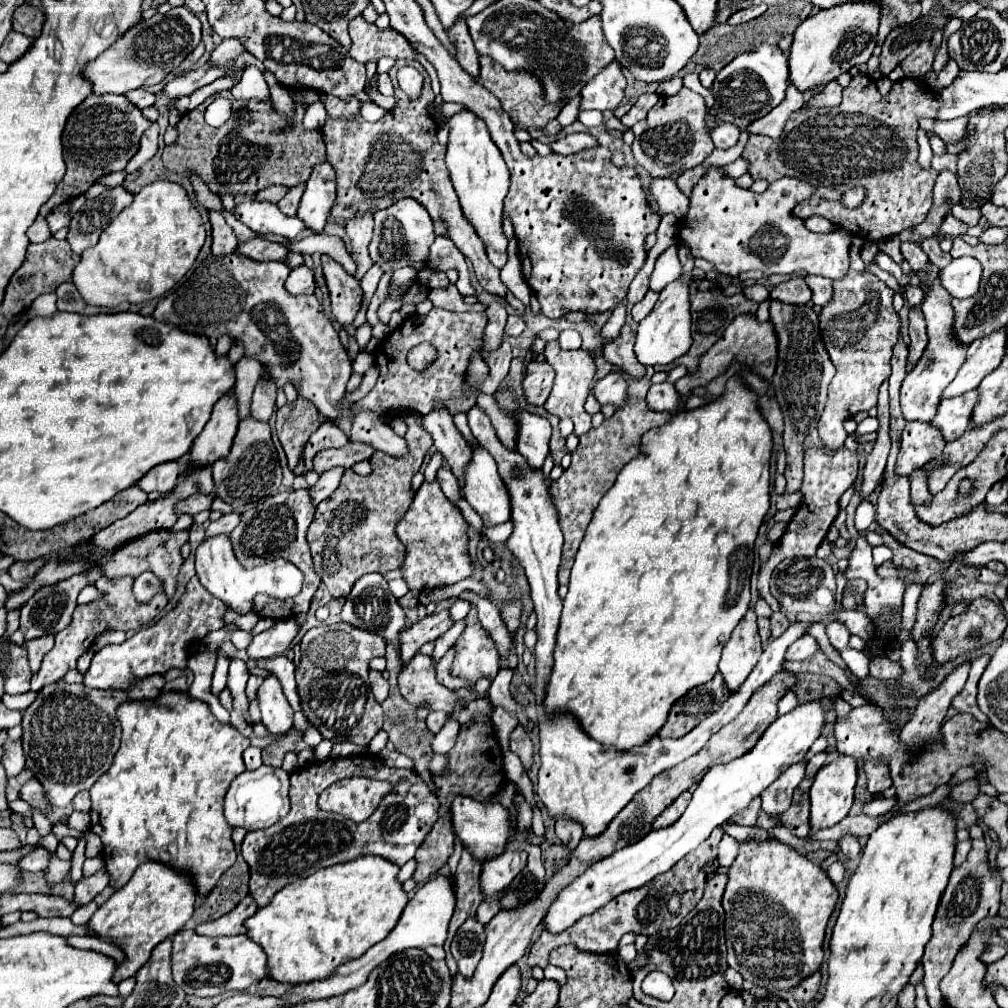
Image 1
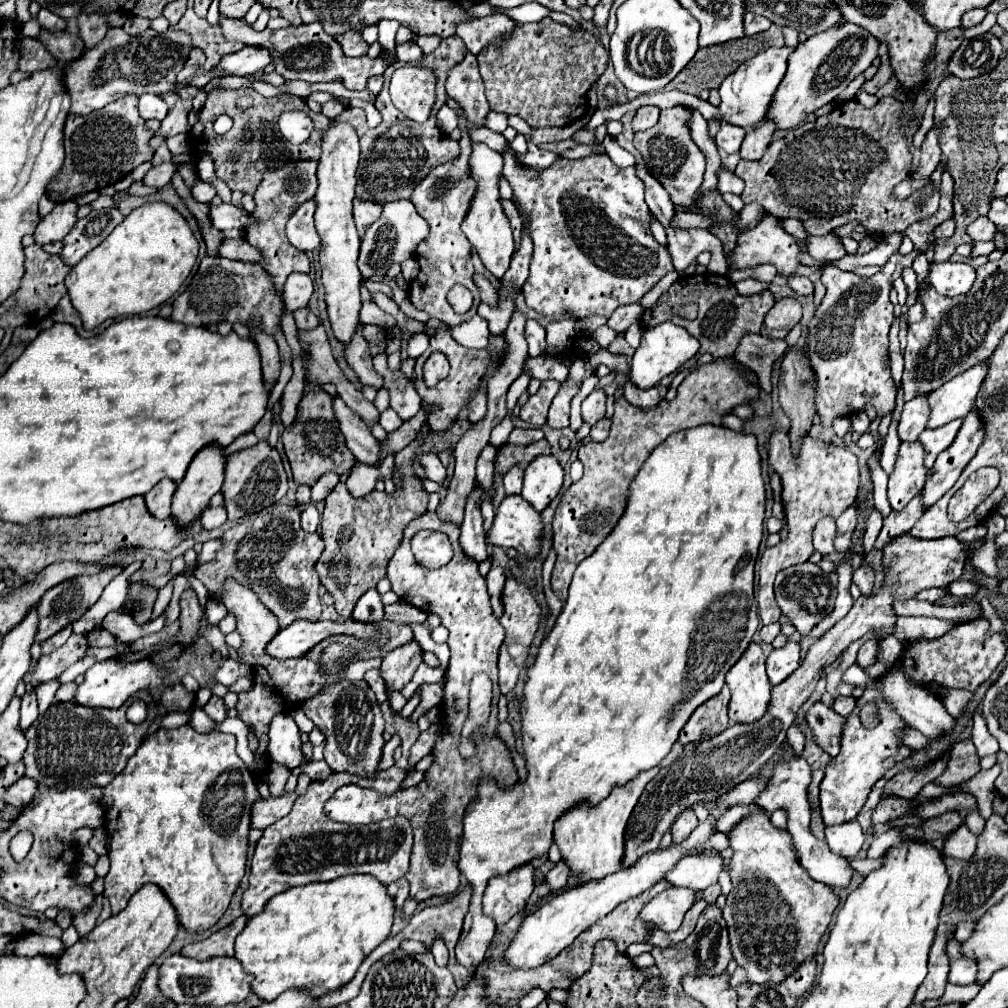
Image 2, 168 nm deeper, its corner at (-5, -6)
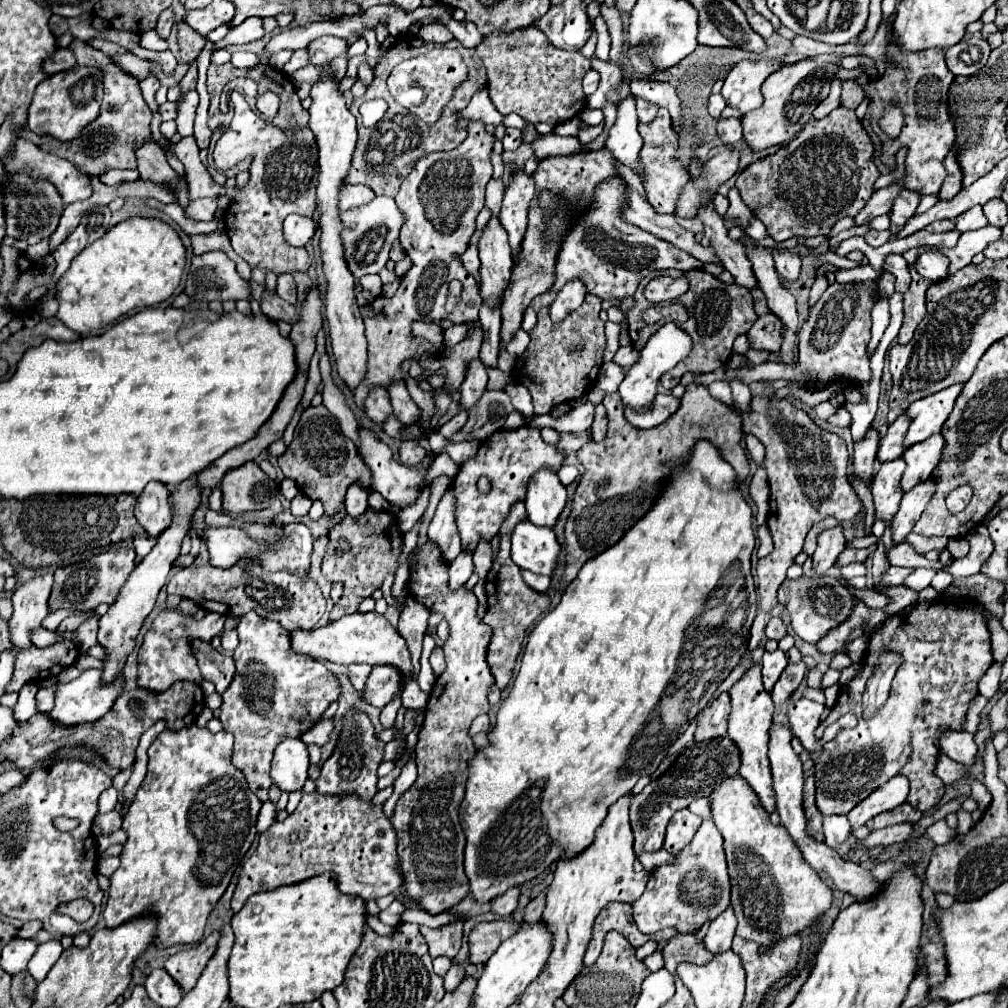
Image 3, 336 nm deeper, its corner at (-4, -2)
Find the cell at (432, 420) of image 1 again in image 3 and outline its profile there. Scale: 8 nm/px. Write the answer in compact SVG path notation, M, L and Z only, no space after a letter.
M461 550L461 554L457 556L455 562L451 562L451 570L449 570L449 586L455 590L459 586L463 586L471 572L473 572L473 552L467 552L467 550Z

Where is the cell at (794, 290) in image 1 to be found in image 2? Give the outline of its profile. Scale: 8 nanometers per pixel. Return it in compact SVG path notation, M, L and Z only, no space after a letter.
M778 300L764 318L760 334L770 340L784 340L786 334L800 322L802 306L796 300Z

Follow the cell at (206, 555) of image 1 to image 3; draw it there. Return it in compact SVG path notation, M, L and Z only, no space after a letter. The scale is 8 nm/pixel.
M247 612L237 628L239 646L235 648L237 674L223 692L221 716L223 728L235 734L233 764L245 774L249 788L265 802L271 786L271 760L277 742L283 736L301 736L307 732L325 708L339 700L341 686L333 672L321 660L293 654L289 632L271 620L263 620L257 612Z

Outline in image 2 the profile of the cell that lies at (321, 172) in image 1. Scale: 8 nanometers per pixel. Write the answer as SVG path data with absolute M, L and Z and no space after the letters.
M308 200L292 214L292 218L286 224L286 236L290 244L302 252L312 252L314 248L320 246L318 232L312 224L314 210L316 210L314 200Z

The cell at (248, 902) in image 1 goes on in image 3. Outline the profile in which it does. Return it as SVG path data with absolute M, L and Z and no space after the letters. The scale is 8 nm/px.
M211 932L209 936L205 936L197 946L193 948L185 948L185 950L179 950L177 954L173 954L167 962L165 962L165 970L175 978L175 982L179 982L179 986L187 992L191 990L203 968L207 966L207 962L211 960L211 956L215 954L215 948L217 948L217 942L219 942L219 936L221 932Z

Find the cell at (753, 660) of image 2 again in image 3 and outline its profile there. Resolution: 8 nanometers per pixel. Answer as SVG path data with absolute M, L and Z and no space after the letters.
M755 664L751 666L729 690L729 696L731 696L731 714L729 714L729 738L733 742L737 742L739 750L743 752L741 756L741 768L739 768L739 774L745 778L745 782L755 790L755 794L759 796L763 808L771 814L775 810L775 792L771 788L771 768L769 768L769 758L767 758L767 744L769 744L769 730L773 726L773 712L775 712L775 706L773 706L773 700L771 700L771 694L763 688L763 682L761 682L761 664Z

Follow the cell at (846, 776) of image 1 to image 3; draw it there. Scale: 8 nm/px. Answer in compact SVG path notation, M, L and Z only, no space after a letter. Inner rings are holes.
M939 598L933 604L915 604L911 608L905 608L903 612L891 616L871 638L867 646L867 654L863 660L861 674L849 684L841 686L841 694L831 708L831 714L819 724L815 730L815 736L821 738L823 730L833 724L837 718L841 718L845 712L853 712L859 722L853 730L845 730L837 734L831 742L823 746L821 752L813 752L815 762L815 786L817 786L817 808L823 816L831 814L849 814L853 806L857 806L861 800L865 800L875 788L885 784L889 778L897 774L905 774L911 782L909 792L909 804L917 810L931 810L945 794L945 784L935 774L935 758L939 754L939 732L949 730L961 730L963 718L967 712L969 702L977 696L977 682L987 672L987 668L993 664L993 652L991 652L991 640L989 630L985 626L985 620L975 614L971 608L957 608L953 602ZM887 648L895 648L903 656L903 664L899 666L899 672L893 678L891 694L887 704L871 718L861 718L861 694L865 690L865 682L873 676L879 656L887 652Z

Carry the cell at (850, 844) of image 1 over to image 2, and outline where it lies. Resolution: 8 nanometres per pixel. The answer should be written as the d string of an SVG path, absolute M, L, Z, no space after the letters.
M852 820L838 826L826 826L826 842L834 854L850 860L860 852L864 834L862 834L860 824Z

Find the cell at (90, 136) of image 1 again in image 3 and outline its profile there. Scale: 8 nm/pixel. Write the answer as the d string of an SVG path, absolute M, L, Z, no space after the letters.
M75 38L69 44L69 48L71 48L71 52L75 52L79 66L101 66L103 68L105 96L101 102L101 112L97 116L97 120L93 120L91 124L87 124L87 128L83 128L83 136L79 136L75 140L67 140L67 142L55 140L51 136L41 136L39 146L49 154L69 160L79 172L83 172L87 176L101 176L103 172L107 172L111 168L137 168L135 150L145 140L151 140L149 124L153 118L153 112L149 110L147 102L143 100L139 82L133 76L121 72L115 64L111 64L111 60L101 50L93 48L89 42L81 42Z

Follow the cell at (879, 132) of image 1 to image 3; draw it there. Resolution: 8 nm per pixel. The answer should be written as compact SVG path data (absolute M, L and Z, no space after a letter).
M835 108L823 120L811 120L787 146L769 154L739 176L735 186L743 202L757 210L775 242L791 236L827 236L831 226L843 216L857 216L873 194L873 184L881 176L875 164L875 144L857 118L855 110Z

